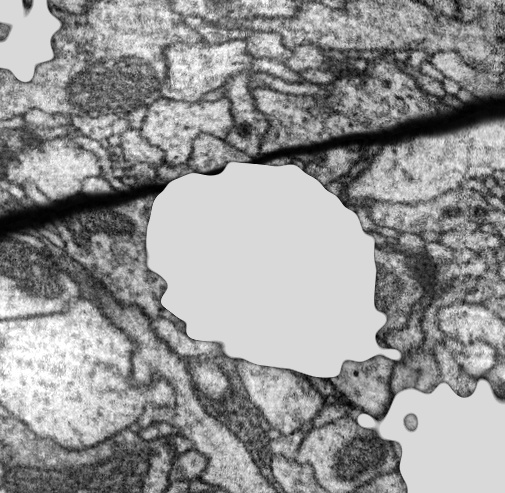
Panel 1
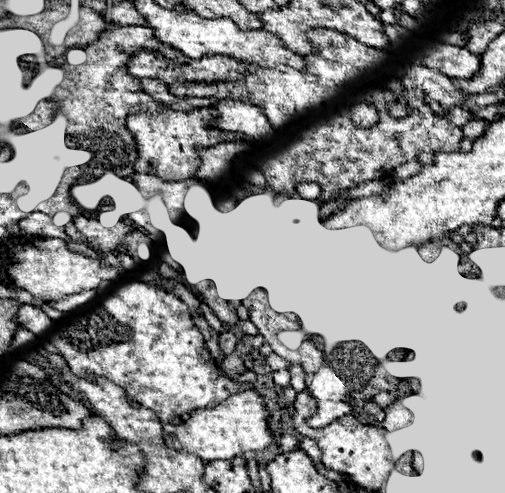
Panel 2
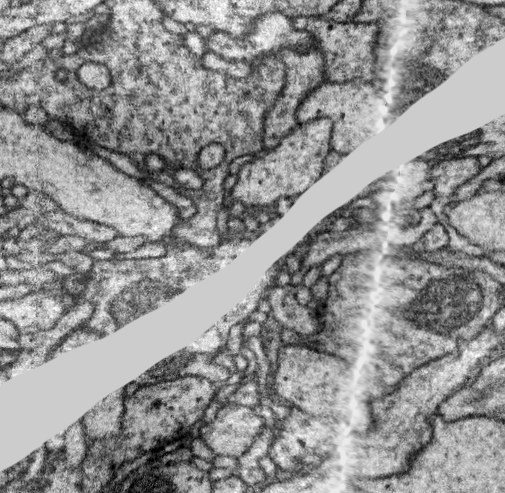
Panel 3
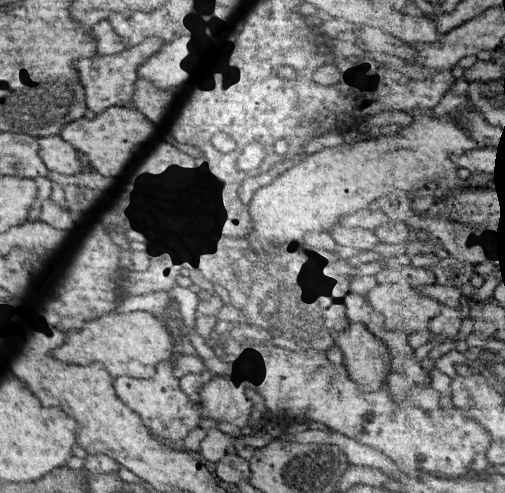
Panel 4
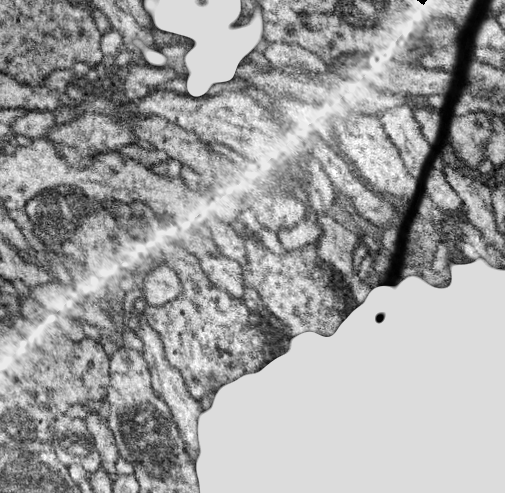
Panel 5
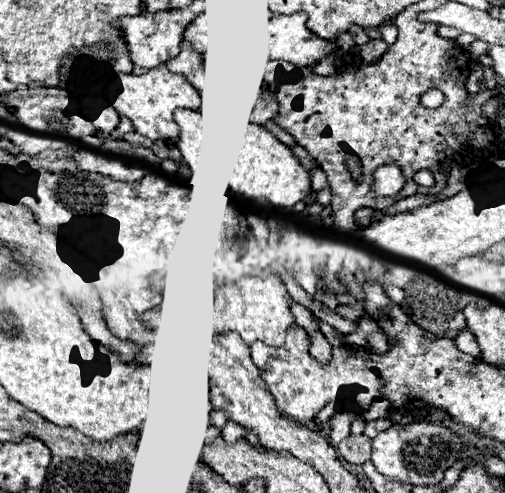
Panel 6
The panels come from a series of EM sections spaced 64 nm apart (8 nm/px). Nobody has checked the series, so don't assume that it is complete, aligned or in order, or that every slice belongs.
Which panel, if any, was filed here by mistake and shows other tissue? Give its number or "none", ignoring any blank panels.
5

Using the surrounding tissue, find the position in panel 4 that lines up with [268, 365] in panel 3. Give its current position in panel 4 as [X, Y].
[187, 330]

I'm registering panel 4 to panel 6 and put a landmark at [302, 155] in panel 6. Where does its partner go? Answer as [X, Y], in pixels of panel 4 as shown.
[179, 143]

